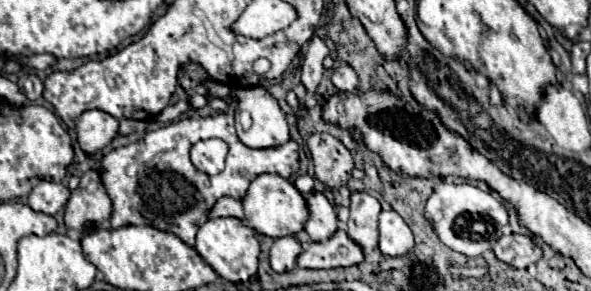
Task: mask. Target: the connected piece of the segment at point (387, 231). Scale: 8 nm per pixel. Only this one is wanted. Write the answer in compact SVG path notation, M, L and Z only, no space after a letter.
M384 210L380 214L380 252L386 256L404 256L412 246L414 238L410 226L394 210Z

